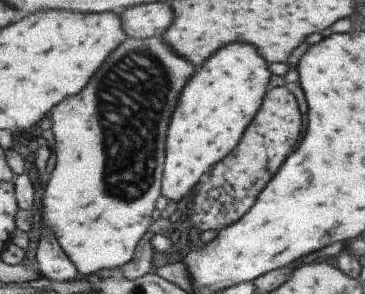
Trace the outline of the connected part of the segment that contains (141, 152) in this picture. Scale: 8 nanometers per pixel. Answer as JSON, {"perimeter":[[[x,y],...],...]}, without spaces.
{"perimeter":[[[153,36],[147,39],[128,38],[109,56],[109,62],[105,62],[105,66],[101,66],[101,70],[97,70],[97,76],[93,76],[93,82],[89,82],[89,86],[73,96],[73,98],[65,98],[65,102],[61,102],[61,106],[57,106],[57,110],[53,110],[53,120],[55,120],[55,136],[57,136],[57,146],[55,146],[56,164],[51,172],[49,182],[44,186],[45,192],[42,197],[42,222],[44,226],[56,235],[56,240],[63,248],[63,251],[69,254],[70,259],[76,264],[81,274],[85,277],[91,277],[101,273],[101,270],[110,268],[123,268],[129,265],[129,262],[136,258],[138,247],[141,240],[152,230],[158,226],[153,220],[153,212],[157,208],[157,200],[162,196],[162,180],[164,179],[164,166],[166,163],[165,146],[168,145],[169,120],[171,114],[179,102],[182,90],[188,85],[189,80],[199,68],[195,68],[193,62],[181,58],[175,54],[175,50],[161,38],[161,36]]]}

